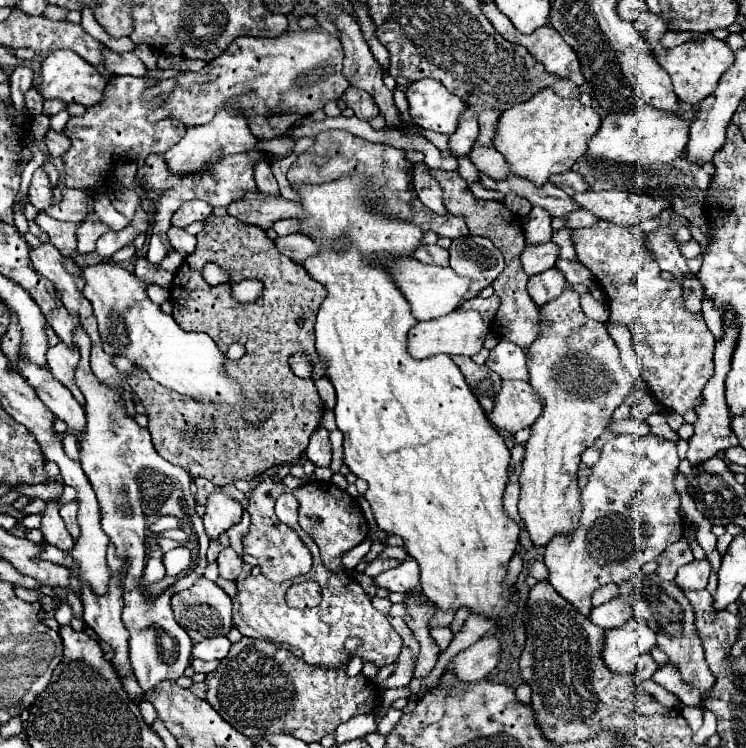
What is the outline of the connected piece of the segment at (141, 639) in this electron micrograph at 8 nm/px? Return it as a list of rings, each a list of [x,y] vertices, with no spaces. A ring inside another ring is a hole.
[[[199,560],[195,570],[191,570],[187,576],[183,576],[183,588],[179,588],[175,584],[175,586],[167,588],[155,600],[149,600],[145,596],[145,584],[127,586],[127,590],[123,594],[123,624],[131,634],[129,636],[129,660],[131,660],[135,678],[143,690],[151,690],[163,680],[177,680],[183,674],[183,670],[189,666],[193,644],[191,644],[189,634],[175,622],[169,602],[175,592],[189,588],[197,578],[201,578],[205,568],[207,568],[207,560]]]

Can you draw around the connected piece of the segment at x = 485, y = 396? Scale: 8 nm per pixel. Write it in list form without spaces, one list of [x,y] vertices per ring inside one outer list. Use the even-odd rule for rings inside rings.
[[[453,356],[453,362],[463,372],[469,388],[477,396],[477,400],[483,406],[485,414],[489,414],[493,410],[495,396],[501,390],[501,378],[493,370],[489,370],[485,364],[479,366],[471,358],[467,358],[467,356]]]

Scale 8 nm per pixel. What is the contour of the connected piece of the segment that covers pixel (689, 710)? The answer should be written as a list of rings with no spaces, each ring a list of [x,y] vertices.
[[[683,706],[683,708],[681,708],[681,714],[685,716],[685,720],[689,722],[689,726],[691,726],[693,732],[697,732],[697,730],[701,728],[703,712],[699,710],[699,706],[697,706],[697,708],[695,708],[695,706]]]

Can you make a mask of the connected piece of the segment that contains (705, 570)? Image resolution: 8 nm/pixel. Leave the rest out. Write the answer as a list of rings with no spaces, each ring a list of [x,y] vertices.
[[[707,558],[693,560],[679,568],[675,584],[683,590],[703,590],[707,586],[709,574],[711,574],[711,564]]]

